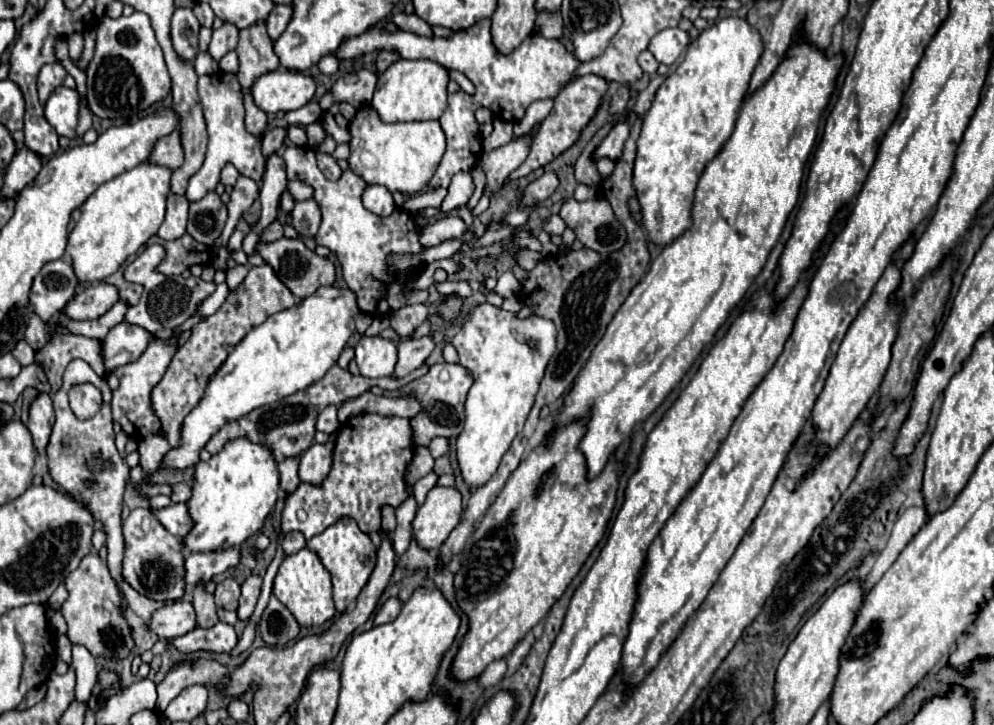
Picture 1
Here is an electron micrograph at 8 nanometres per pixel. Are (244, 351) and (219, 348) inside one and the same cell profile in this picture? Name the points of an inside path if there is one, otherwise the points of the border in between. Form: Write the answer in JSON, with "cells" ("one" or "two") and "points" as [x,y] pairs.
{"cells":"two","points":[[214,375],[216,371],[220,370],[220,367],[228,358],[228,355],[232,353],[234,347],[254,327],[258,327]]}

